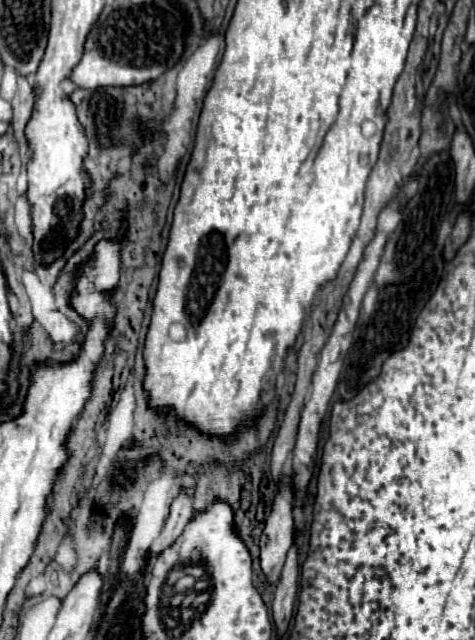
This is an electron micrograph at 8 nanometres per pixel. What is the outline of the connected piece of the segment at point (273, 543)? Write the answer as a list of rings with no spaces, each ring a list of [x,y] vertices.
[[[280,483],[272,515],[266,521],[260,539],[260,567],[270,585],[276,585],[286,561],[286,553],[294,543],[294,523],[292,523],[292,487]]]

